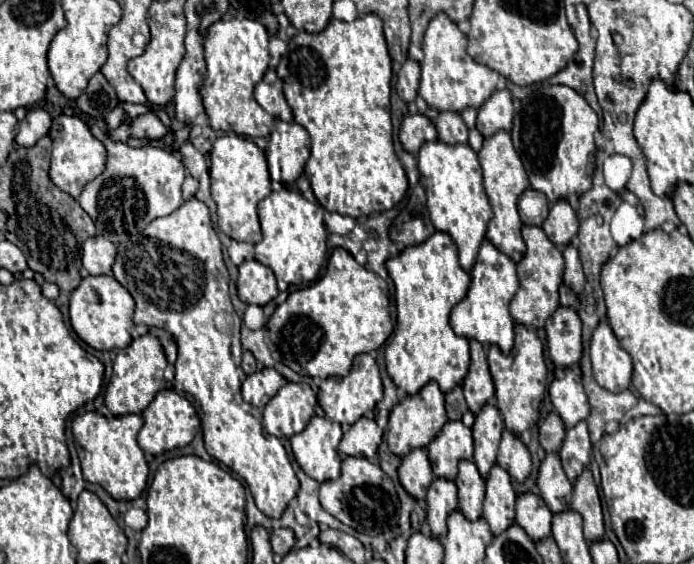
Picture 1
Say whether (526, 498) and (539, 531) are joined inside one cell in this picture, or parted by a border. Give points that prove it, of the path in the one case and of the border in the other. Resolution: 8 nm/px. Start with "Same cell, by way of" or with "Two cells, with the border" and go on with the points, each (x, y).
Same cell, by way of (527, 522)

